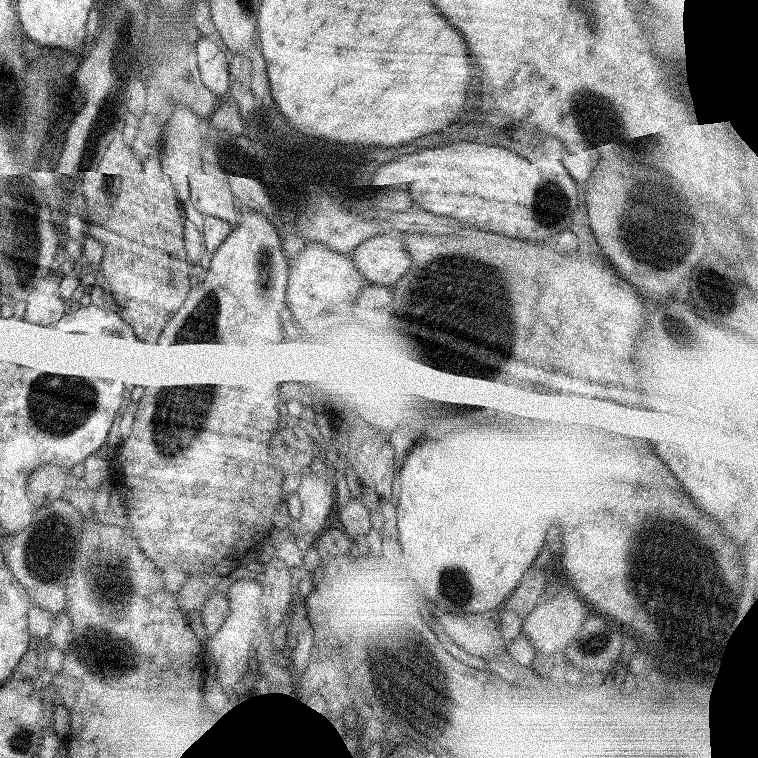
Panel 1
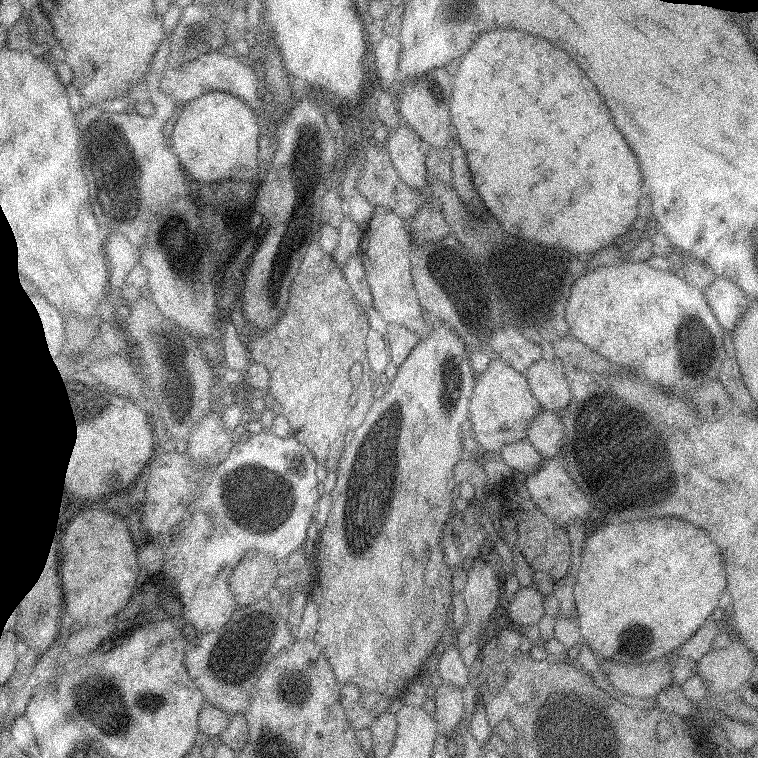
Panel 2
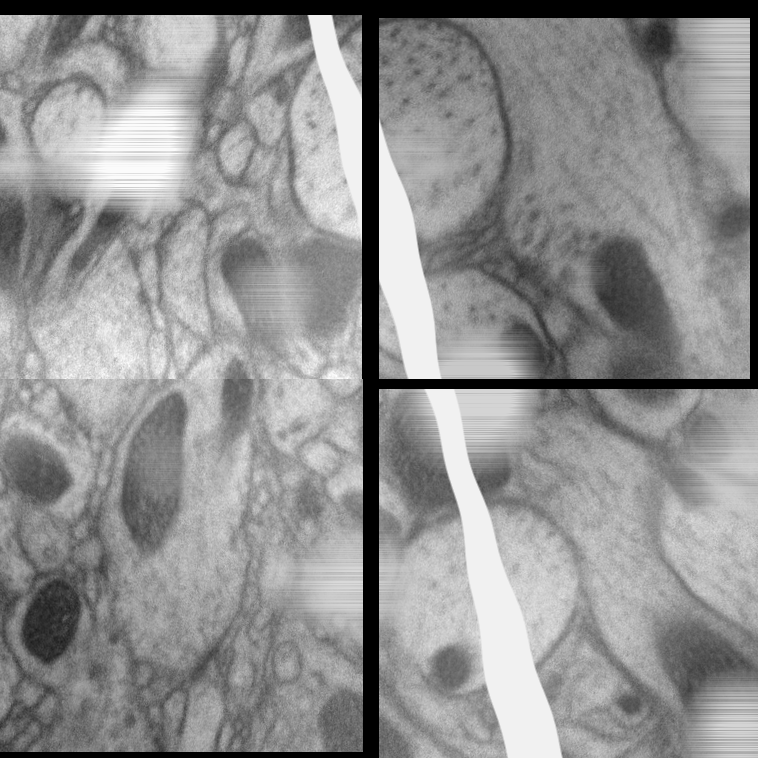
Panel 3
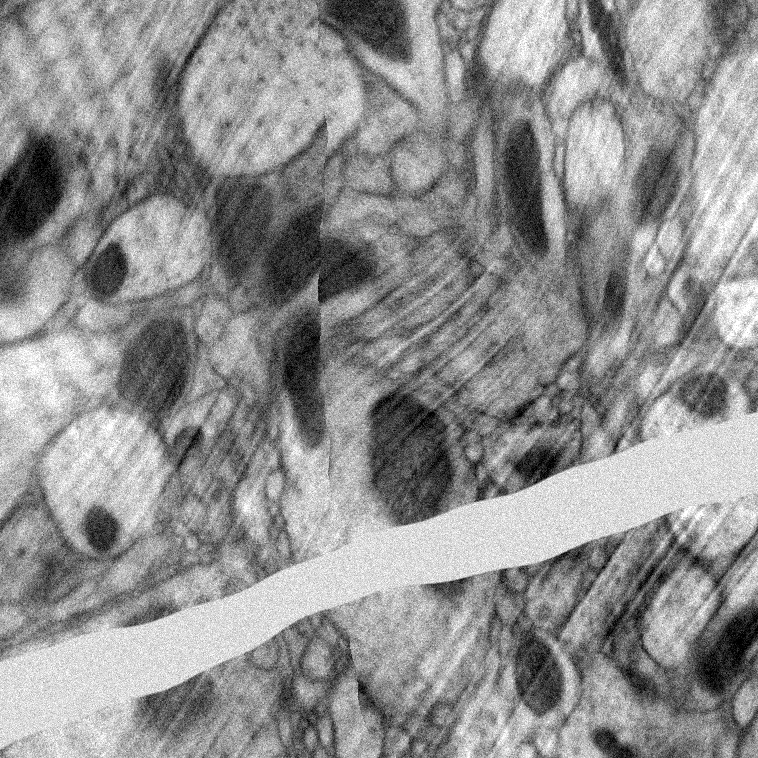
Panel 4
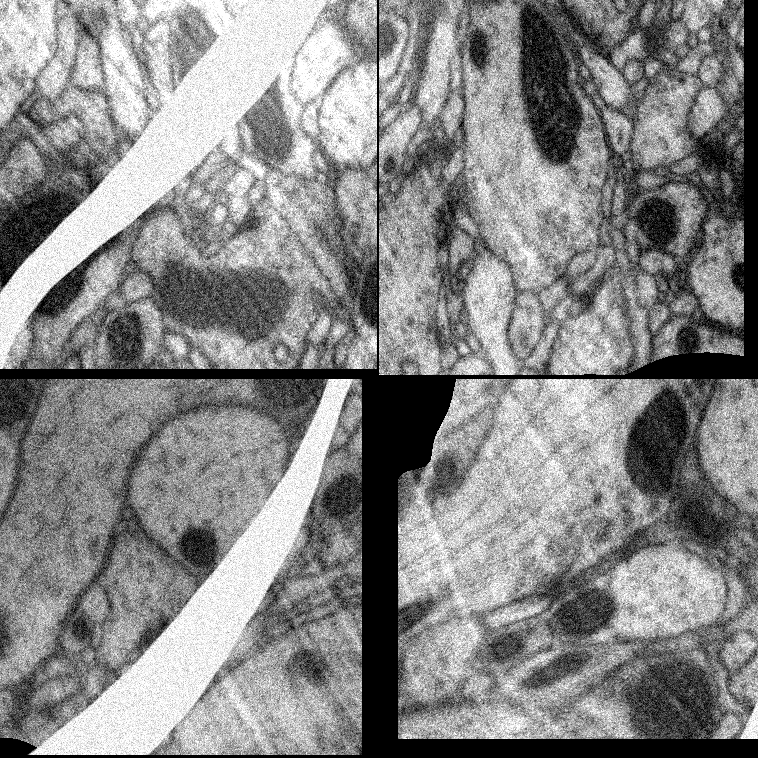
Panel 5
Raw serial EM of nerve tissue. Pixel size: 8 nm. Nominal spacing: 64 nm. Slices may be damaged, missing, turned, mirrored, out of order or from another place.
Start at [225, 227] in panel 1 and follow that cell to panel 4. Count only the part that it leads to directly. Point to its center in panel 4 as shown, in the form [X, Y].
[382, 351]

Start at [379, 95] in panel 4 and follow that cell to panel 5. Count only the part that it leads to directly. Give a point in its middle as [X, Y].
[56, 76]

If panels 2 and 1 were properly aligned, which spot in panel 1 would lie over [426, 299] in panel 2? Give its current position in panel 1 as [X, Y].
[240, 192]

